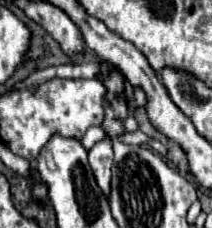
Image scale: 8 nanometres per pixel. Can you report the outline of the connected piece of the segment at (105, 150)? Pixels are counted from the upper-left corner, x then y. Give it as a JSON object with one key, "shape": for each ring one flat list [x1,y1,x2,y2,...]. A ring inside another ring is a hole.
{"shape":[[104,138,92,146,88,152,88,162,96,174,96,180,100,188,108,194,110,192,110,166,112,166,112,142,110,138]]}

